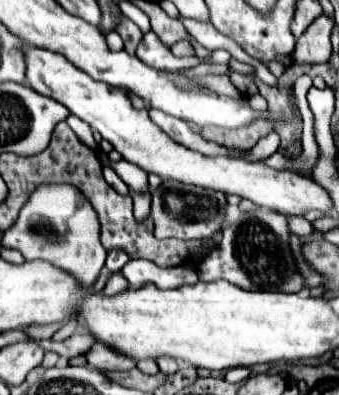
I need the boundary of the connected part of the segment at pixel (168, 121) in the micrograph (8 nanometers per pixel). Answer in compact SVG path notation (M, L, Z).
M149 110L149 114L151 114L151 120L165 134L169 134L175 142L179 142L179 144L183 144L183 146L187 146L187 148L191 148L191 150L195 150L195 152L199 152L203 156L233 156L233 154L243 156L245 154L245 150L227 148L227 146L221 146L221 144L217 144L213 140L203 138L201 134L193 132L183 120L171 118L171 116L167 116L167 114L159 112L159 110Z

